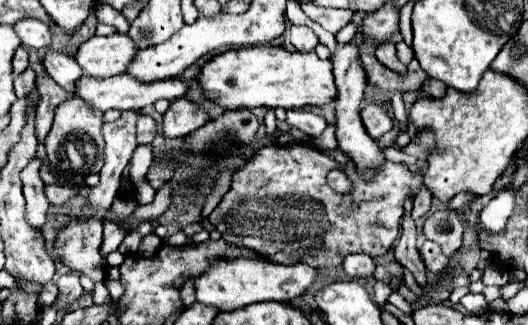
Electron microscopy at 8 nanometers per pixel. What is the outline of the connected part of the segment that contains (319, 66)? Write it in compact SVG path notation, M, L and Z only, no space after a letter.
M256 45L230 49L216 55L200 71L204 93L222 109L252 109L252 107L324 107L336 99L336 85L330 59L320 59L314 51L300 53L284 47Z

